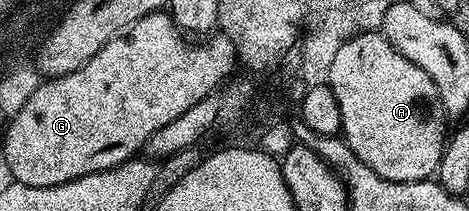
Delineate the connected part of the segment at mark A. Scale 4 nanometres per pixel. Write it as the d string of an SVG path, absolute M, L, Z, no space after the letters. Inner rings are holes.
M378 30L356 33L334 48L332 61L326 64L326 82L341 109L341 135L353 153L374 173L391 182L421 182L430 180L439 170L443 148L449 138L449 120L443 114L437 85L413 61L403 56L386 35Z

